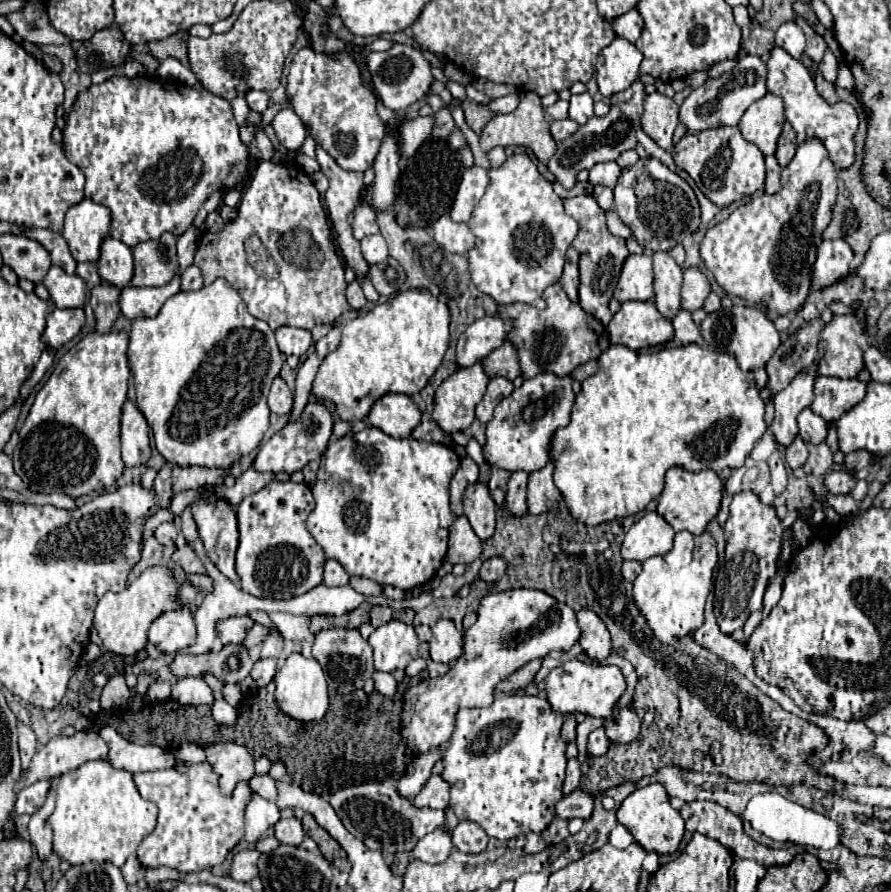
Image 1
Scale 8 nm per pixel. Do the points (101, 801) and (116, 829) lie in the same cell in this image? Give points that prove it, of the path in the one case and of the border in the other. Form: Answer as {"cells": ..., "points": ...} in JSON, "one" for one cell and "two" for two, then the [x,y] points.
{"cells":"one","points":[[109,815]]}

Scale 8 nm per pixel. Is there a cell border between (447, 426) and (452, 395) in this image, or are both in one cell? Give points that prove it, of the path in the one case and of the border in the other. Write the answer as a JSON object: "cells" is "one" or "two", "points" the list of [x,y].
{"cells":"one","points":[[446,410]]}

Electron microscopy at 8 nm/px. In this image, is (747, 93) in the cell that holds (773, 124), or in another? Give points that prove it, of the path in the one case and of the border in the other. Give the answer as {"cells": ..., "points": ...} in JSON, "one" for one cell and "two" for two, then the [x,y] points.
{"cells":"two","points":[[739,126],[745,111],[768,92]]}

